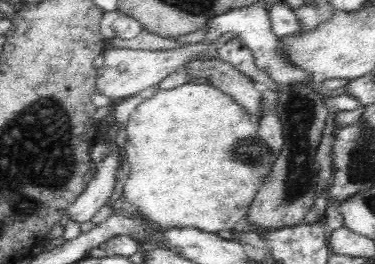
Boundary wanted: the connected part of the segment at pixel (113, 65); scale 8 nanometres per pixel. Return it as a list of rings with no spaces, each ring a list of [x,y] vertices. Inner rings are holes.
[[[104,41],[104,53],[102,55],[105,58],[105,63],[103,63],[103,67],[96,69],[95,91],[109,98],[109,103],[112,103],[116,99],[125,99],[143,90],[153,89],[161,79],[203,54],[208,45],[210,44],[207,42],[200,42],[169,51],[142,51],[114,47],[109,41]]]

